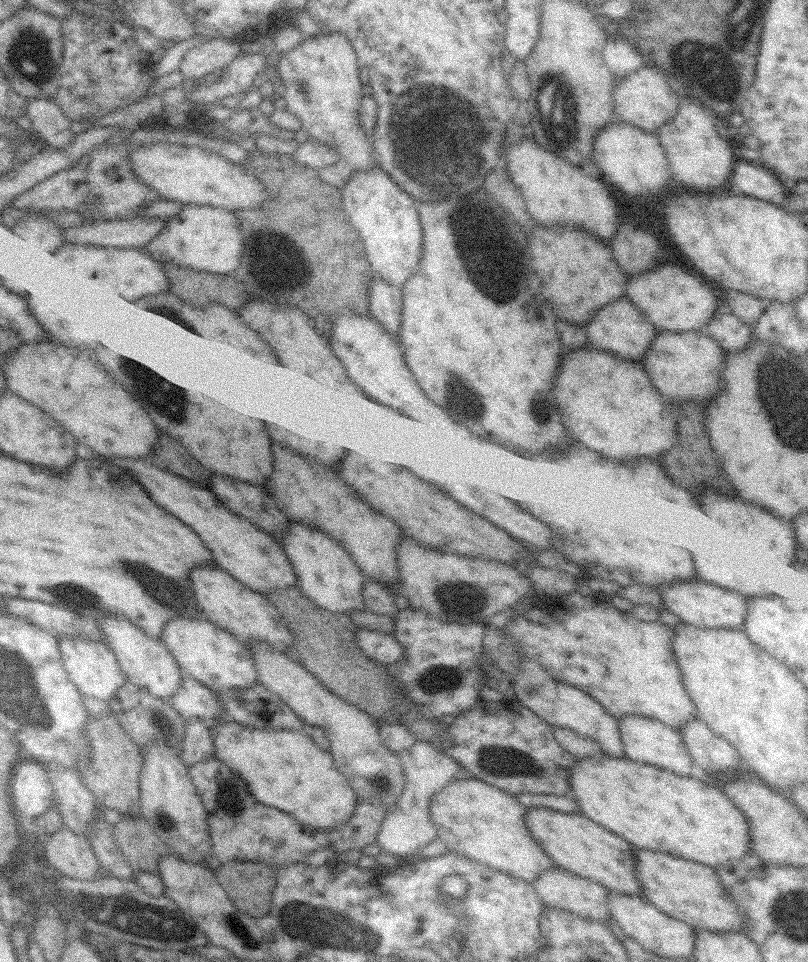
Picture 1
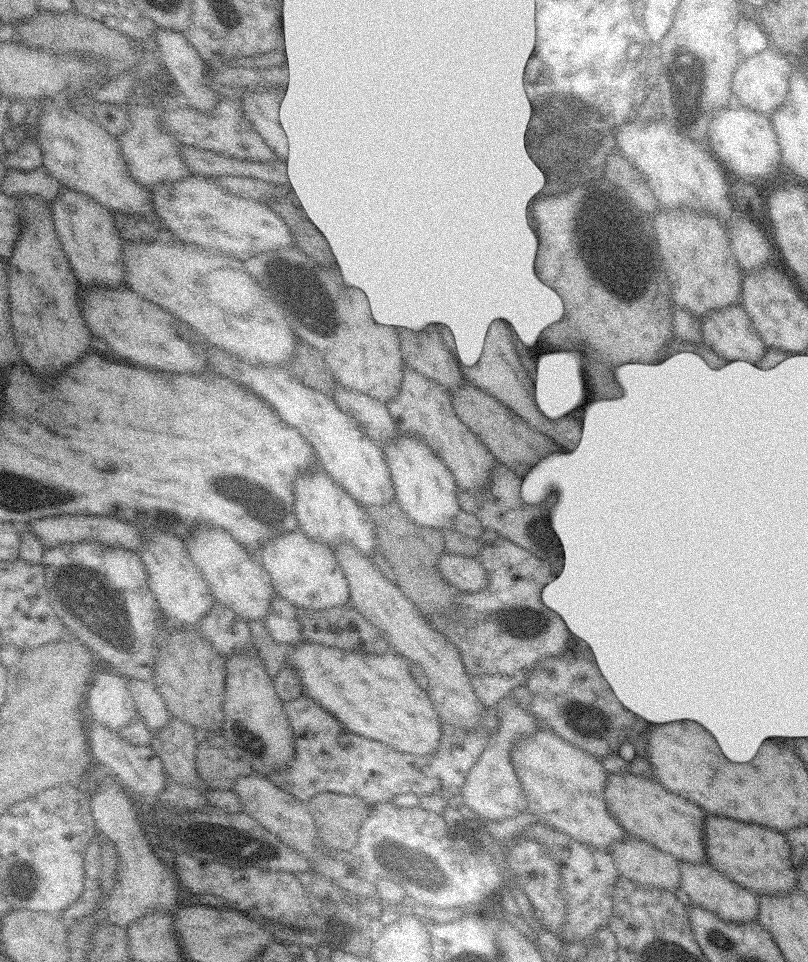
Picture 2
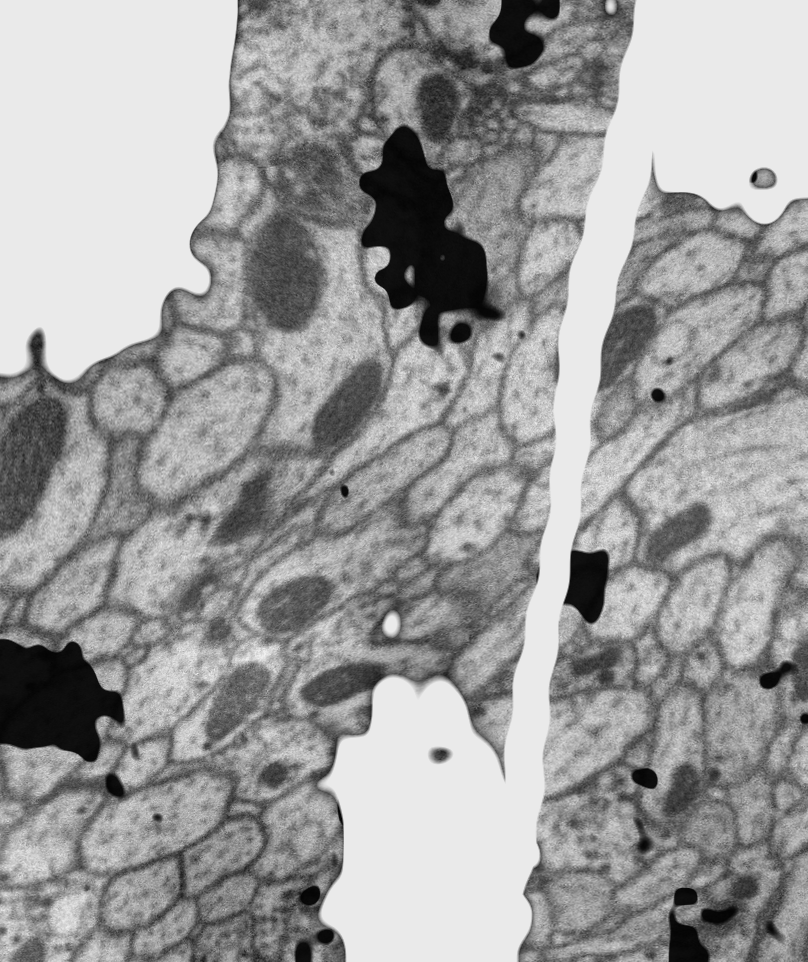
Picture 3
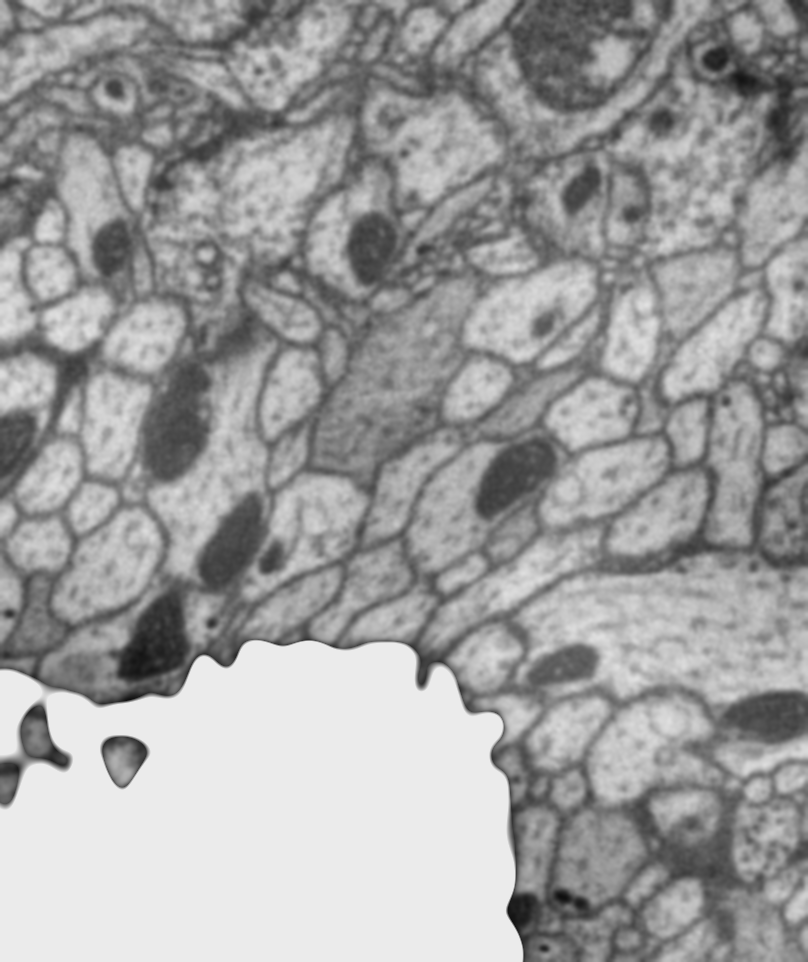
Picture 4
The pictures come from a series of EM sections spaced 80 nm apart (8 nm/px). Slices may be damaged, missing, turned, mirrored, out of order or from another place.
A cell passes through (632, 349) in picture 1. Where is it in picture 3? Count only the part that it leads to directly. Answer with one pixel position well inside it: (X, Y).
(192, 350)

